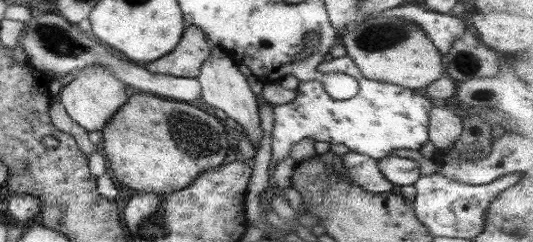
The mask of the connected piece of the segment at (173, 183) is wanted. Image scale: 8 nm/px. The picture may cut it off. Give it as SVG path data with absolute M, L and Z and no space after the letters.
M139 93L131 95L116 109L113 119L107 121L101 130L103 142L100 151L105 153L111 175L121 185L137 193L165 195L185 189L199 173L215 169L223 163L229 147L226 129L218 116L211 117L191 103Z

